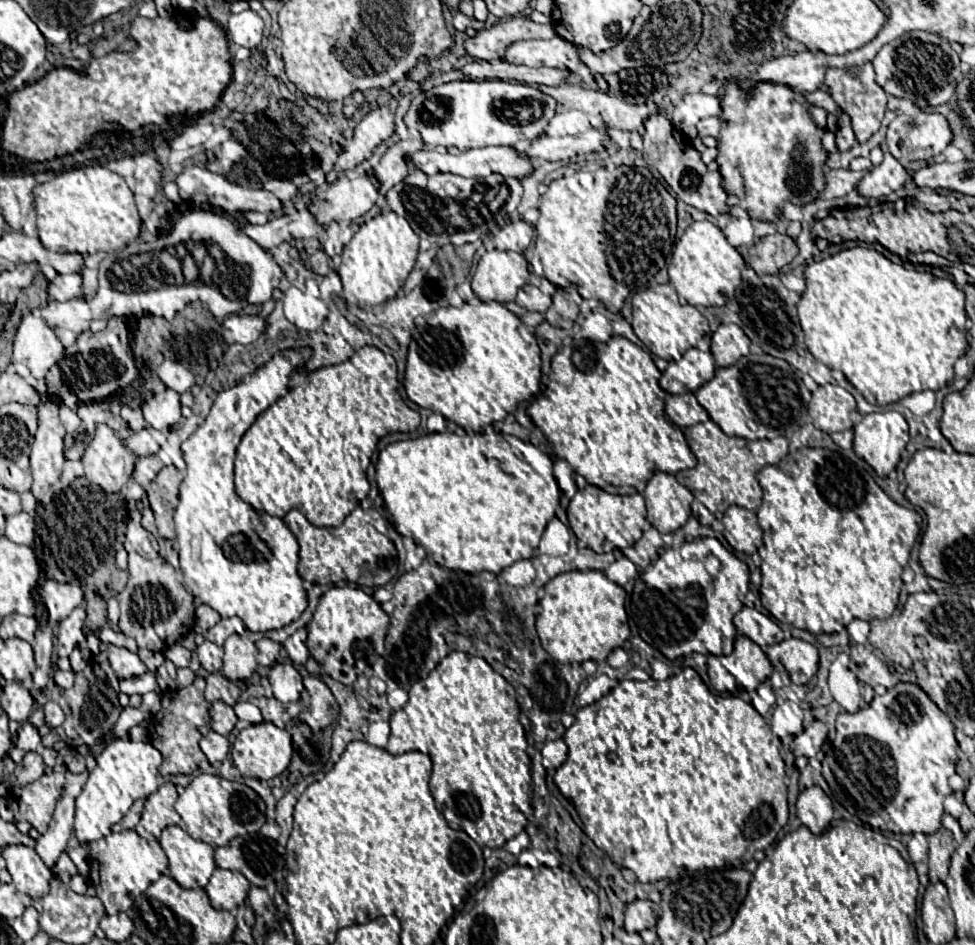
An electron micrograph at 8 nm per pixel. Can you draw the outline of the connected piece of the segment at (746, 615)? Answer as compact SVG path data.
M742 608L734 616L734 626L739 633L754 640L762 650L766 650L772 644L778 644L784 640L784 632L780 626L764 614L760 614L754 608Z

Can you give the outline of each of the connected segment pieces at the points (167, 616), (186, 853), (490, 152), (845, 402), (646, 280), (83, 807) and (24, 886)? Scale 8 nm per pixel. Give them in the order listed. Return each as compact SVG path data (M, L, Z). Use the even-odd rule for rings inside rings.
M132 552L128 558L128 572L130 580L126 588L116 594L120 604L120 630L126 636L132 634L130 628L134 628L136 618L142 626L152 626L168 646L174 644L180 636L186 636L194 626L194 596L180 584L176 570L160 556L156 560L146 560Z
M180 826L164 828L160 846L168 856L170 876L182 888L204 888L216 868L214 848L202 840L194 840Z
M486 146L486 148L476 148L476 150L466 150L458 156L451 154L438 154L430 148L424 148L420 150L418 154L412 156L412 166L416 166L418 170L422 170L424 174L438 174L452 173L460 174L460 176L466 176L466 178L481 178L487 177L492 173L499 173L503 177L514 177L518 180L530 176L534 172L534 164L530 158L526 156L520 156L512 146Z
M820 386L808 404L808 414L814 426L826 434L852 428L852 412L856 412L854 396L840 386Z
M618 166L610 172L606 170L576 172L572 176L564 176L560 180L550 182L548 192L540 198L540 218L536 222L538 238L534 248L540 254L544 266L544 278L548 278L552 284L566 288L568 281L578 288L578 294L582 298L600 300L610 312L620 312L628 294L652 286L658 274L658 266L660 268L666 266L666 258L670 256L676 240L676 200L652 176L648 168Z
M114 740L108 744L96 758L96 766L88 776L88 782L82 788L82 794L76 798L76 816L74 816L74 834L80 844L90 844L110 834L110 828L124 818L130 806L138 798L148 798L158 790L158 768L162 764L160 752L150 742L132 742L132 740Z
M24 844L6 846L2 856L18 892L28 894L30 898L42 898L48 894L54 874L32 848L26 848Z

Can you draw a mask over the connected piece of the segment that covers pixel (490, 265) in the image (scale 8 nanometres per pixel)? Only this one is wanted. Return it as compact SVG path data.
M488 250L472 276L472 290L482 302L514 302L516 292L528 284L528 262L518 252Z

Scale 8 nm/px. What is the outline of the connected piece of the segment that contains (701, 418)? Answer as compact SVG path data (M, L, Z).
M692 392L678 394L678 396L668 394L666 396L666 414L680 428L688 428L688 426L710 420L708 412L698 404L698 400Z

